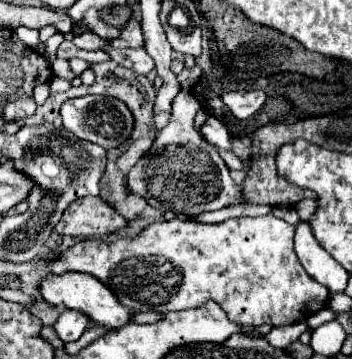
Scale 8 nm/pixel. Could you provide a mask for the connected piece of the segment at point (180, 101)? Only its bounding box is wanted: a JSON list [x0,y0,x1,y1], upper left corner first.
[127,89,243,215]

